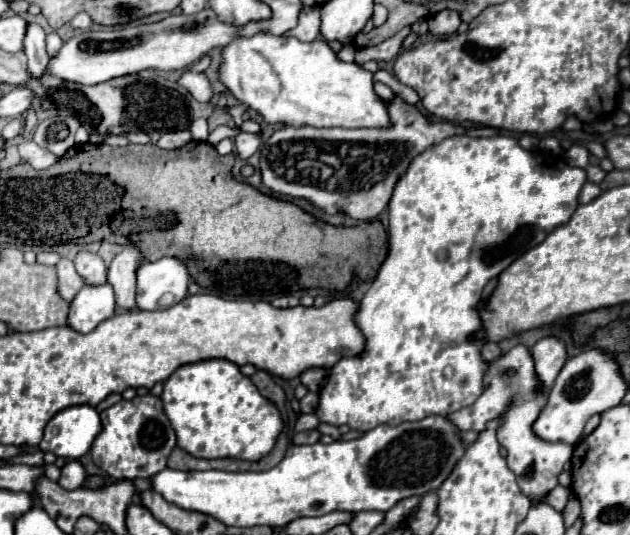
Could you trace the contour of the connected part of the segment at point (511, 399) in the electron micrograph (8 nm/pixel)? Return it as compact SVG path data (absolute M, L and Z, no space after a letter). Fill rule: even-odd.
M517 344L507 354L487 364L483 376L483 394L475 400L475 404L447 416L447 420L451 420L463 432L483 432L489 420L499 418L501 424L497 428L497 440L507 448L507 464L515 472L523 494L527 494L533 502L539 502L553 486L557 486L557 474L563 470L565 462L569 462L573 452L573 446L563 442L547 442L533 432L533 422L539 418L545 402L547 392L543 392L543 386L537 378L531 350L523 344Z

